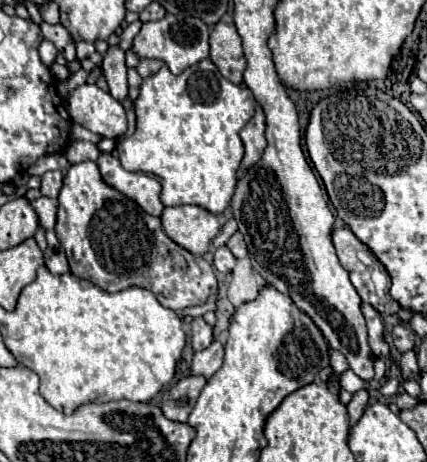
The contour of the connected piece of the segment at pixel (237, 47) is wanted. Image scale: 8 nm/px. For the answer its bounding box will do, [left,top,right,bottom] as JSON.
[210,22,246,84]

